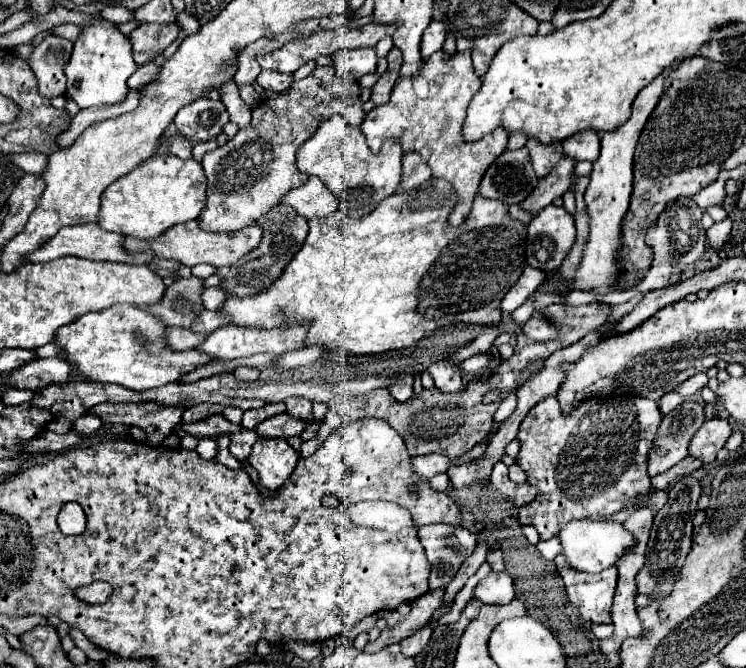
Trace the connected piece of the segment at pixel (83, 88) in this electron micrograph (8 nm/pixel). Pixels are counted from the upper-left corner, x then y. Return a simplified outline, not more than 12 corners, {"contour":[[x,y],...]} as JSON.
{"contour":[[108,20],[84,26],[66,66],[80,108],[118,104],[138,66]]}

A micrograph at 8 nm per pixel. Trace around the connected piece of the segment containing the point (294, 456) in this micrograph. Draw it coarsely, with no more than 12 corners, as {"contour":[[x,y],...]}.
{"contour":[[258,438],[248,458],[260,486],[280,488],[298,464],[282,438]]}

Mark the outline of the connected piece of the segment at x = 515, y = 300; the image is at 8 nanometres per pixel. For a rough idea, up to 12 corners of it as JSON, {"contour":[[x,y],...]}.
{"contour":[[526,266],[502,300],[502,312],[514,312],[542,284],[546,272]]}

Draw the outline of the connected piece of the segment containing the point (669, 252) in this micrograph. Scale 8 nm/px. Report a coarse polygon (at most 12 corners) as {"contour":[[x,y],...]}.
{"contour":[[672,200],[646,234],[654,260],[640,294],[680,282],[706,250],[702,210]]}

